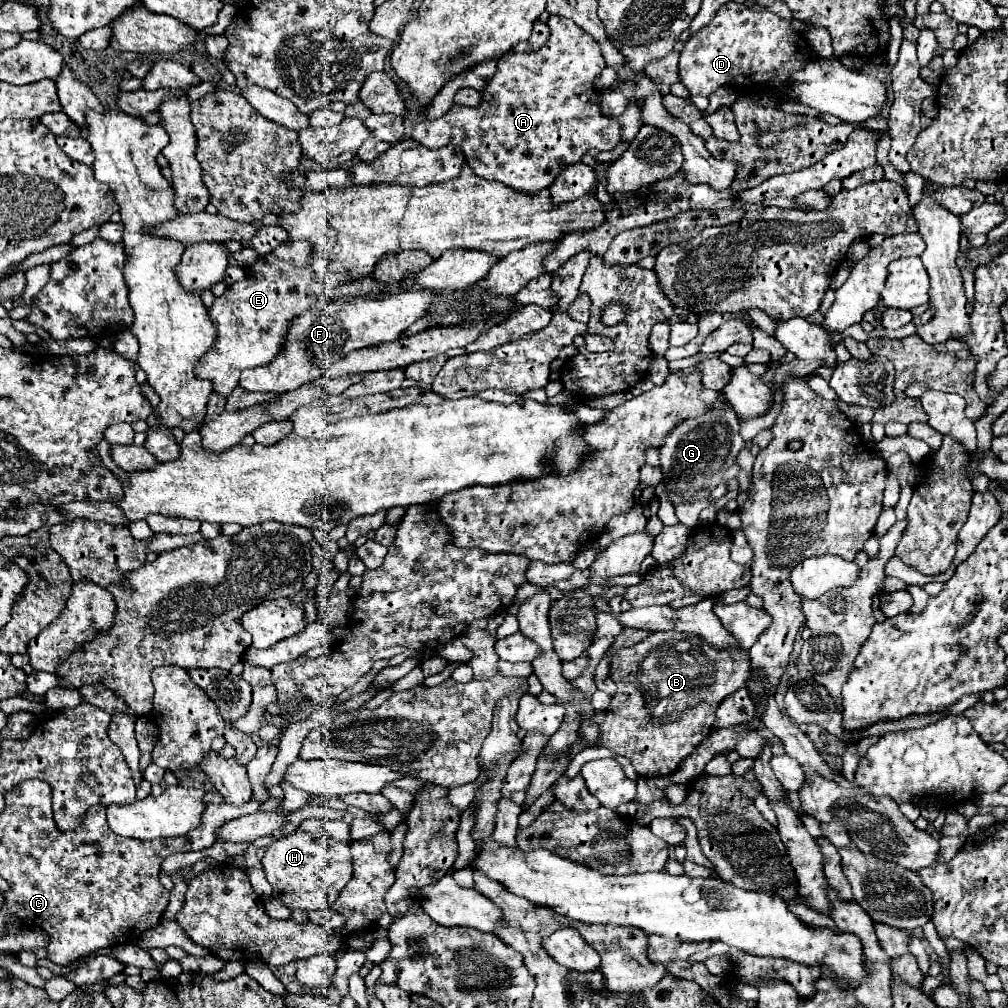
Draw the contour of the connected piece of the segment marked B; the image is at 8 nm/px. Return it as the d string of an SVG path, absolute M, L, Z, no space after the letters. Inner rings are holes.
M653 632L649 638L641 640L631 648L623 648L615 654L611 662L611 678L617 684L617 694L613 696L605 720L601 722L603 746L627 756L639 776L669 776L677 766L709 736L713 730L715 710L719 702L745 686L749 676L751 661L749 654L740 649L717 651L701 638L683 632Z

